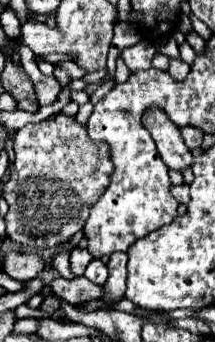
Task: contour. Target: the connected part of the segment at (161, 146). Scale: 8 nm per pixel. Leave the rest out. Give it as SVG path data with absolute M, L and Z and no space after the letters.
M149 108L143 116L145 128L151 132L157 150L163 158L163 162L169 166L169 170L185 172L193 164L193 154L185 146L179 128L167 118L165 112L159 108Z

